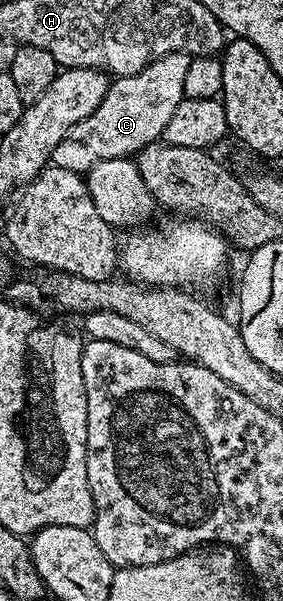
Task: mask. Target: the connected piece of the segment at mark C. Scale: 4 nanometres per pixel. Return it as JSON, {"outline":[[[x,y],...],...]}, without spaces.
{"outline":[[[184,52],[167,54],[138,74],[117,76],[108,86],[98,109],[83,119],[58,143],[51,164],[81,175],[101,161],[135,156],[164,134],[171,114],[184,99],[186,74],[191,56]]]}

